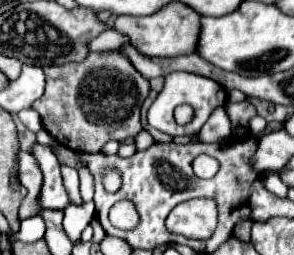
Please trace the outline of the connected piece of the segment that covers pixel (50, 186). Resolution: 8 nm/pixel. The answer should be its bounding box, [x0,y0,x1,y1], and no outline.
[31,144,69,210]

